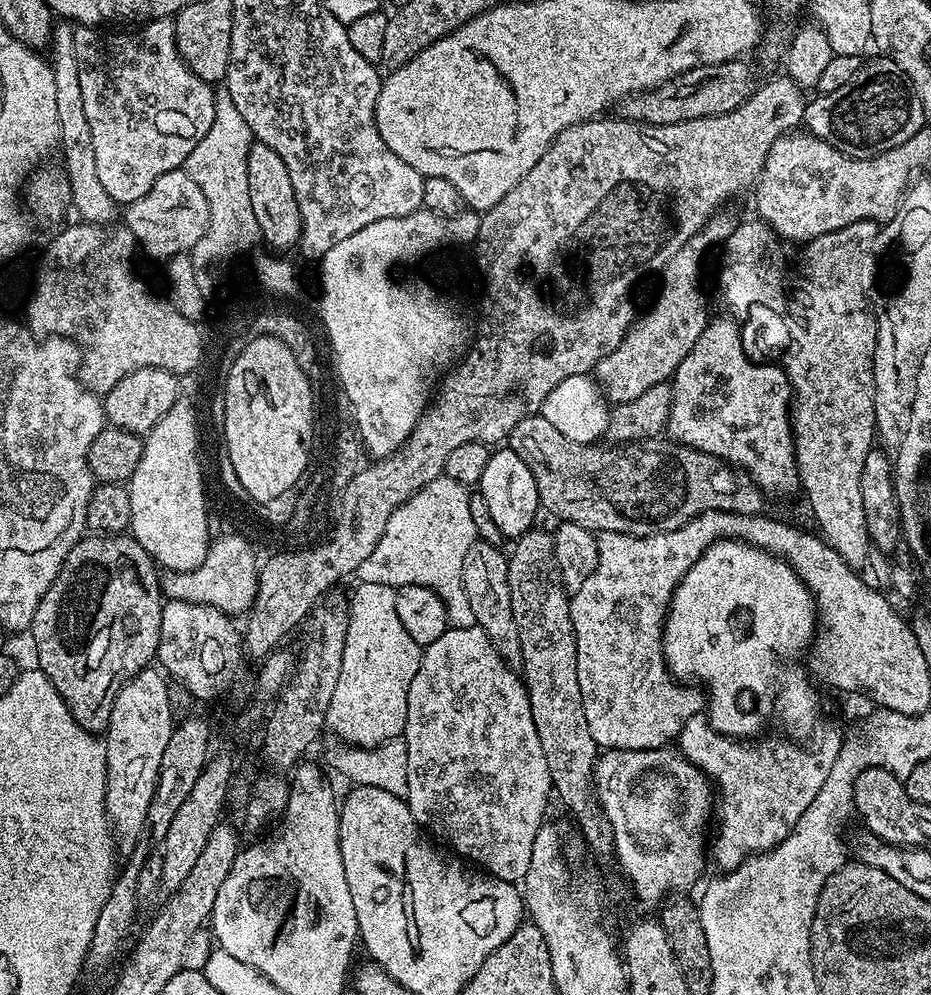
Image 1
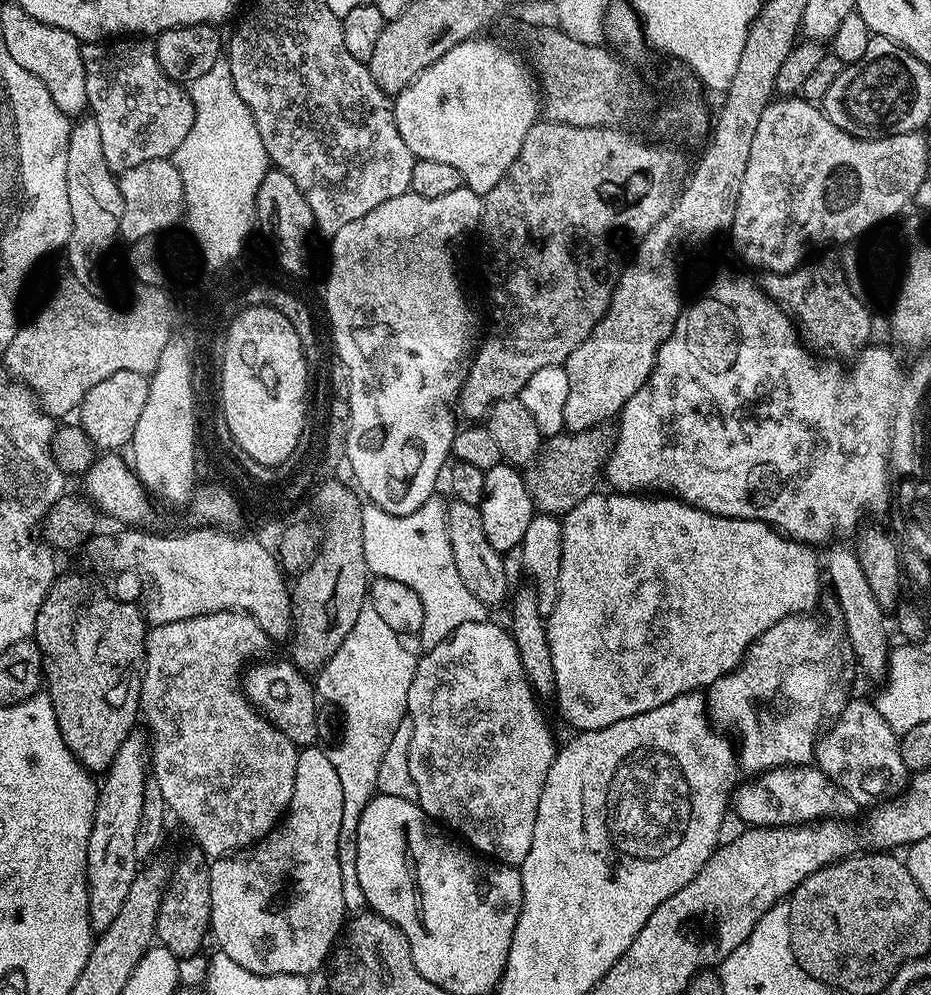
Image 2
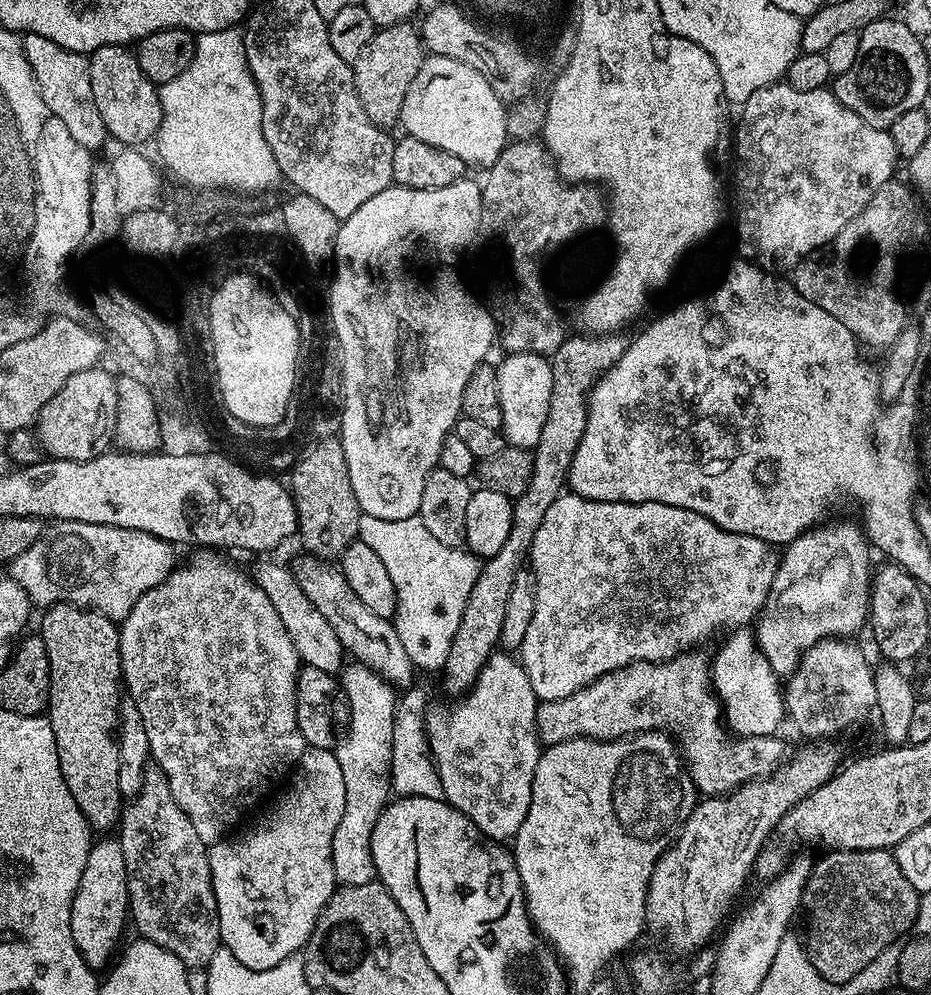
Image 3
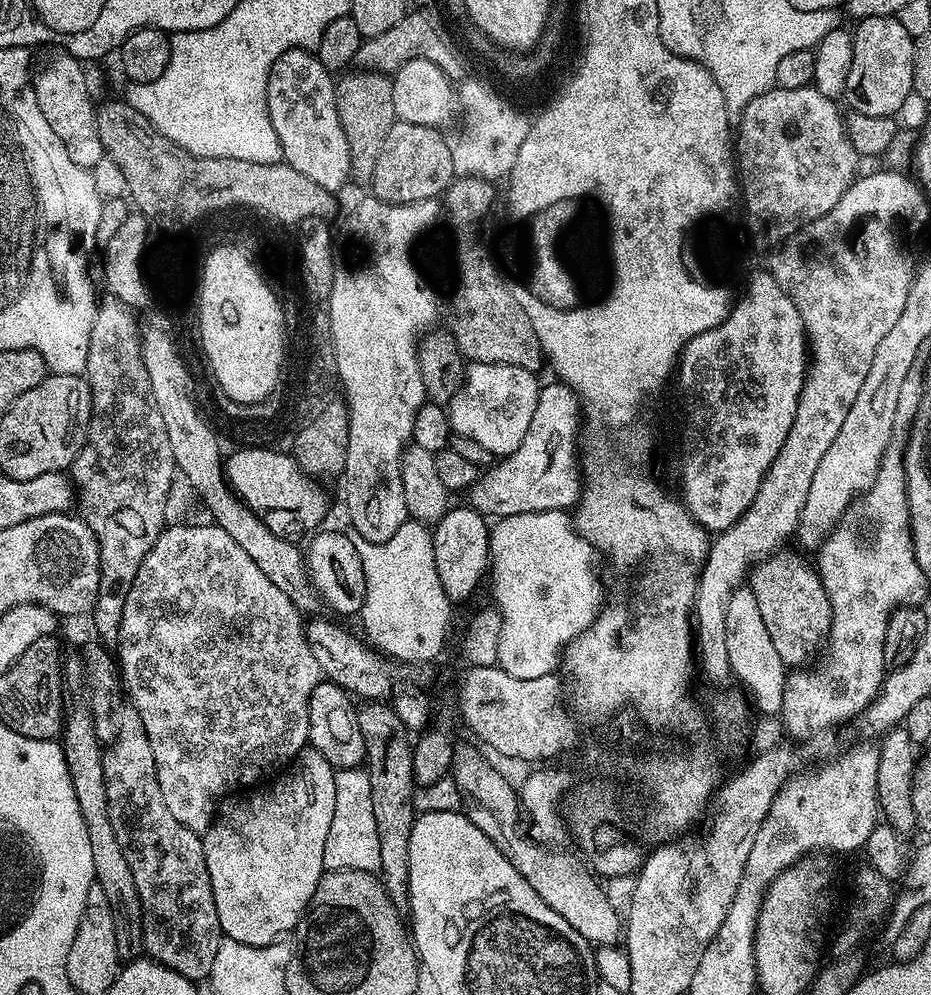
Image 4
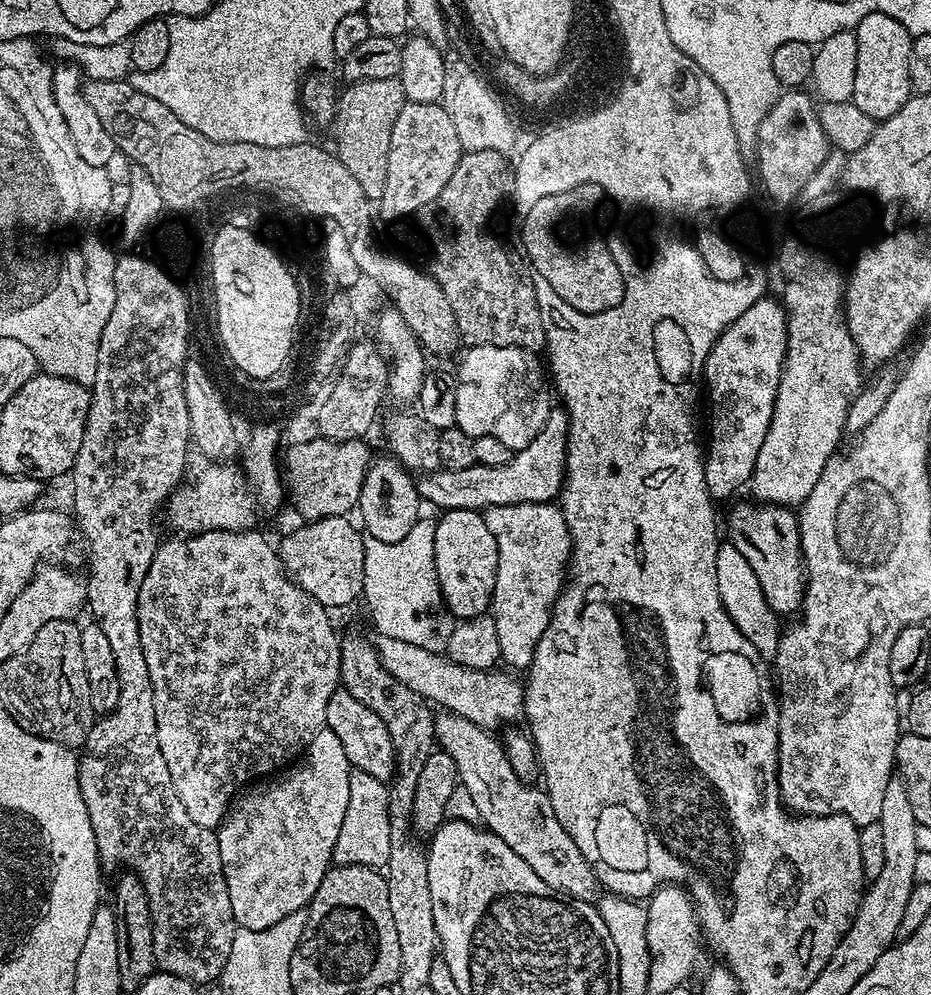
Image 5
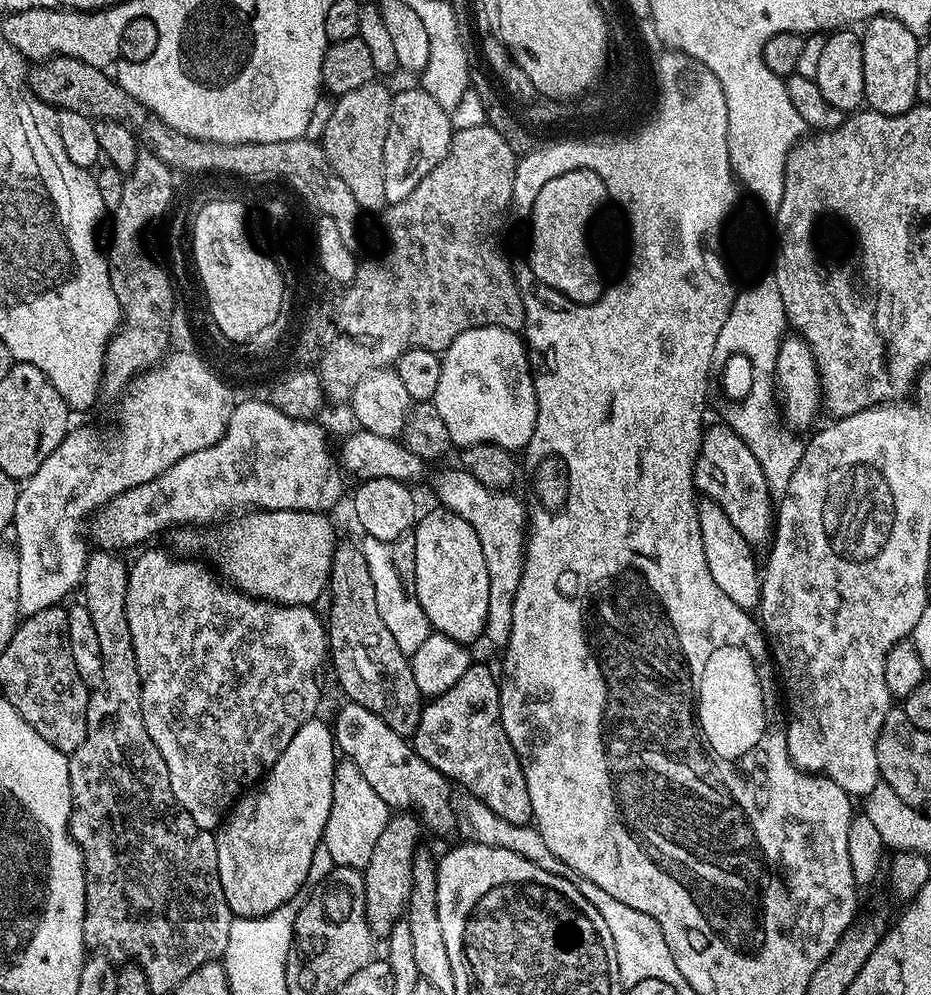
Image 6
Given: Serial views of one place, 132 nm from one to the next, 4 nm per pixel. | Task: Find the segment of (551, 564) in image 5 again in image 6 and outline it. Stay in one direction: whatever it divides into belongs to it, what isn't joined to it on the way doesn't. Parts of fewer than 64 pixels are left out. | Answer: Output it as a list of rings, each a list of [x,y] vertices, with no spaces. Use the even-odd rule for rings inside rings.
[[[453,466],[453,468],[444,468],[441,472],[436,472],[432,476],[432,488],[436,491],[436,496],[441,505],[447,508],[448,511],[458,514],[462,518],[466,518],[466,522],[470,522],[470,526],[474,526],[474,532],[478,534],[478,540],[482,542],[482,552],[486,554],[486,570],[490,574],[490,606],[488,607],[488,625],[484,628],[484,636],[489,640],[497,650],[503,650],[508,646],[508,639],[510,638],[510,630],[512,629],[512,607],[516,598],[516,591],[520,586],[520,579],[522,578],[522,570],[524,569],[524,554],[526,551],[526,531],[524,532],[524,508],[518,501],[512,497],[508,492],[495,492],[486,486],[482,486],[482,482],[478,482],[478,478],[474,478],[465,468]]]

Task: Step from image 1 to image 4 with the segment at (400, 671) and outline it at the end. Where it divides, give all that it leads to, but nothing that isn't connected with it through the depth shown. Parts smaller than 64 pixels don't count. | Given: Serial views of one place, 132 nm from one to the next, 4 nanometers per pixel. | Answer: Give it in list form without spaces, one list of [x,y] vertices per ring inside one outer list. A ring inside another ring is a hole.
[[[363,767],[342,768],[336,774],[336,802],[334,822],[330,824],[330,834],[326,838],[325,869],[362,870],[379,873],[382,862],[382,846],[378,836],[376,817],[376,795],[372,792],[372,777]]]

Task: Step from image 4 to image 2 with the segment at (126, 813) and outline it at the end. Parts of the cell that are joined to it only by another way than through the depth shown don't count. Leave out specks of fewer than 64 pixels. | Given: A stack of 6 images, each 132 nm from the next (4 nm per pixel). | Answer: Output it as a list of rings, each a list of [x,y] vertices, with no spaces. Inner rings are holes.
[[[192,846],[171,869],[168,885],[164,888],[164,897],[158,910],[156,940],[159,947],[170,950],[177,958],[195,956],[201,951],[204,939],[209,939],[212,911],[210,910],[210,874],[209,861],[199,848]]]

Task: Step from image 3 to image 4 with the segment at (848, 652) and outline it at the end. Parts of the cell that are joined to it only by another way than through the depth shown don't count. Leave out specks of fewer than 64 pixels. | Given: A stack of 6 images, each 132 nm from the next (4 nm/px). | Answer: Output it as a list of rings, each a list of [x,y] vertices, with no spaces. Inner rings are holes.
[[[794,551],[790,556],[776,556],[776,560],[761,559],[750,572],[750,587],[774,638],[774,650],[778,650],[788,666],[807,665],[816,647],[825,643],[832,625],[832,607],[819,571],[813,565],[811,568],[801,556]]]

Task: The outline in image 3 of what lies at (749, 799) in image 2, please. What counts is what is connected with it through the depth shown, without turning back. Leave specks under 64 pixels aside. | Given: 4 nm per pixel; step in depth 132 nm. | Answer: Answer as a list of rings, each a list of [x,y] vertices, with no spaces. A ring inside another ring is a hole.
[[[692,650],[663,664],[627,664],[625,668],[606,674],[582,690],[570,694],[570,698],[543,701],[536,710],[536,734],[540,737],[541,745],[577,740],[579,736],[587,740],[622,740],[637,736],[640,732],[667,730],[678,737],[678,748],[686,765],[688,779],[701,797],[723,797],[752,780],[771,776],[786,760],[781,737],[746,736],[728,741],[729,733],[722,723],[722,705],[712,687],[709,661],[703,660],[698,653]]]

